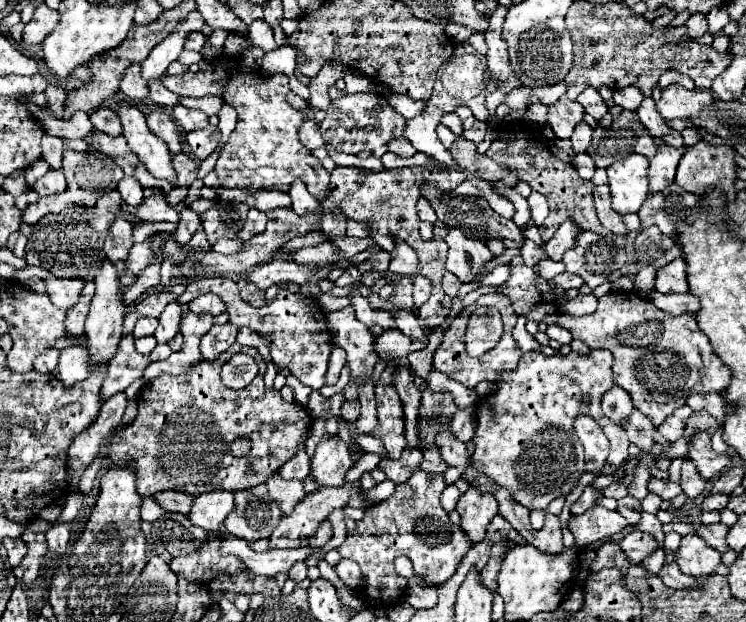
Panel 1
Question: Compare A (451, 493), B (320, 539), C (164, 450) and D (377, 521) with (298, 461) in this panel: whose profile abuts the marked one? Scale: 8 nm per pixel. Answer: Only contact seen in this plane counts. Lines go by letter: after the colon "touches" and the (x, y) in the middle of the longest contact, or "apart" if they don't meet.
A: apart
B: apart
C: touches (290, 458)
D: apart

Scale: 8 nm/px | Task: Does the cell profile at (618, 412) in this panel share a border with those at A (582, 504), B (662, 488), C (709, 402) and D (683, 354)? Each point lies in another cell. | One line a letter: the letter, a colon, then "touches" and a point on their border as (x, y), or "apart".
A: apart
B: apart
C: apart
D: touches (628, 393)

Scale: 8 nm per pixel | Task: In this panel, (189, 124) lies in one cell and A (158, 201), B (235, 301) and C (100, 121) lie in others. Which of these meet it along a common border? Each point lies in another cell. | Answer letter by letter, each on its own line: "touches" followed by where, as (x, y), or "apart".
A: apart
B: apart
C: apart

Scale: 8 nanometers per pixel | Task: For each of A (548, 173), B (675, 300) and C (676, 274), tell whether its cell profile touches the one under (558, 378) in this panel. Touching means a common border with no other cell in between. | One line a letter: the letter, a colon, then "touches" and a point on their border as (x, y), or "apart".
A: apart
B: apart
C: apart

